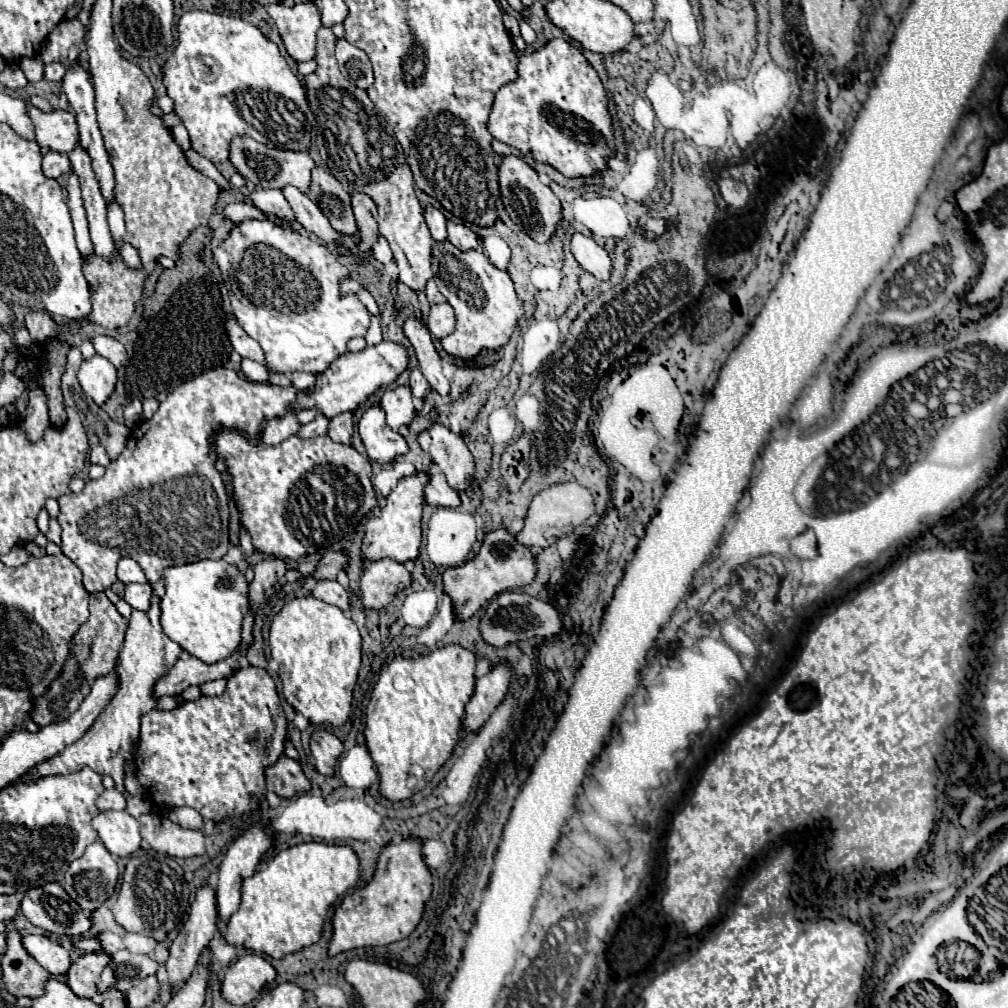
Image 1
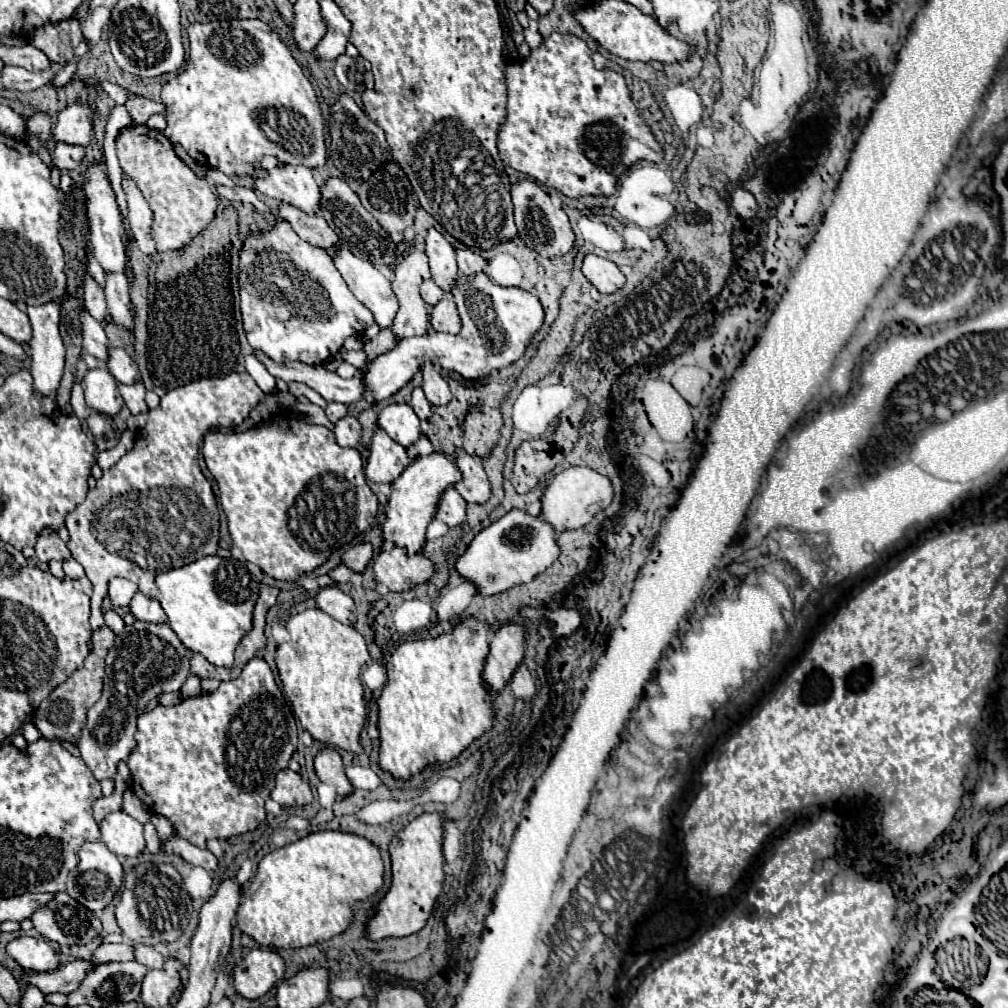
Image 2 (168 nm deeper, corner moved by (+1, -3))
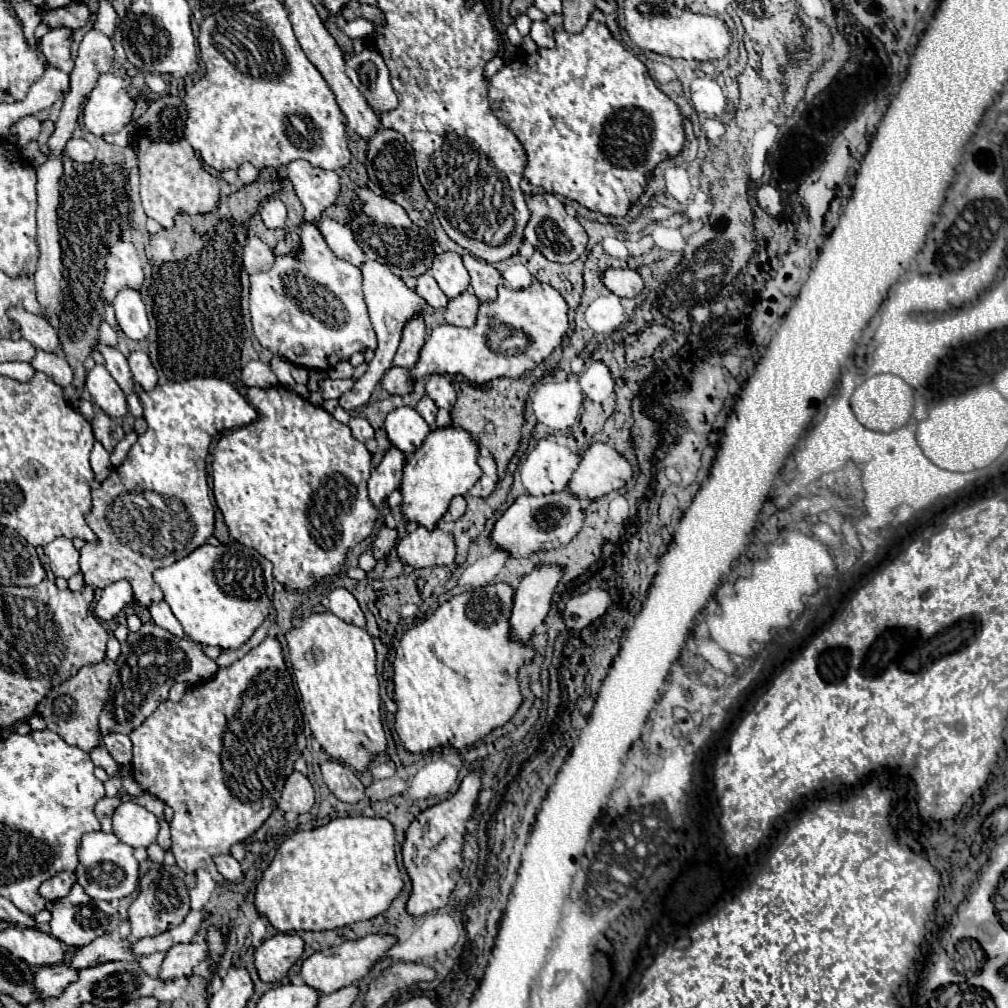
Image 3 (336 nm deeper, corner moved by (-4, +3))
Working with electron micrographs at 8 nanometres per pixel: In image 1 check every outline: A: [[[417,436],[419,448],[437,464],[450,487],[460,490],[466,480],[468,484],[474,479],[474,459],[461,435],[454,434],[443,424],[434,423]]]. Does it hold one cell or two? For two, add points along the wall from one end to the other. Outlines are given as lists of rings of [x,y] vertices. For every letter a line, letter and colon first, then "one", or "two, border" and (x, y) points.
A: one

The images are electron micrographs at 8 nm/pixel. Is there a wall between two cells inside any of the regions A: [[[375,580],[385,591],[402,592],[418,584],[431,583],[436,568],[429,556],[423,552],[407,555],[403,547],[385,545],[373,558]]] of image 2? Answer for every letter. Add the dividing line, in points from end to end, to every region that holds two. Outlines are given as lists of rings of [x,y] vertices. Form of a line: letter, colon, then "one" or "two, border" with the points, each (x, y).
A: one

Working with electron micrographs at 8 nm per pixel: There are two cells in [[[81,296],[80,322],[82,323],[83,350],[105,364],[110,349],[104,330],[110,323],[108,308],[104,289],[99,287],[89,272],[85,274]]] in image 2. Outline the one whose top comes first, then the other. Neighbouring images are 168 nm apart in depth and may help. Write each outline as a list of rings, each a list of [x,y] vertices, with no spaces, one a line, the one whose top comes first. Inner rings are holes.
[[[88,272],[85,274],[83,288],[81,290],[82,306],[89,312],[94,319],[103,326],[107,327],[110,323],[108,308],[105,299],[105,292],[99,284],[95,282],[93,276]]]
[[[84,306],[80,307],[80,322],[82,323],[84,352],[93,355],[93,357],[105,364],[110,344],[103,326],[85,310]]]

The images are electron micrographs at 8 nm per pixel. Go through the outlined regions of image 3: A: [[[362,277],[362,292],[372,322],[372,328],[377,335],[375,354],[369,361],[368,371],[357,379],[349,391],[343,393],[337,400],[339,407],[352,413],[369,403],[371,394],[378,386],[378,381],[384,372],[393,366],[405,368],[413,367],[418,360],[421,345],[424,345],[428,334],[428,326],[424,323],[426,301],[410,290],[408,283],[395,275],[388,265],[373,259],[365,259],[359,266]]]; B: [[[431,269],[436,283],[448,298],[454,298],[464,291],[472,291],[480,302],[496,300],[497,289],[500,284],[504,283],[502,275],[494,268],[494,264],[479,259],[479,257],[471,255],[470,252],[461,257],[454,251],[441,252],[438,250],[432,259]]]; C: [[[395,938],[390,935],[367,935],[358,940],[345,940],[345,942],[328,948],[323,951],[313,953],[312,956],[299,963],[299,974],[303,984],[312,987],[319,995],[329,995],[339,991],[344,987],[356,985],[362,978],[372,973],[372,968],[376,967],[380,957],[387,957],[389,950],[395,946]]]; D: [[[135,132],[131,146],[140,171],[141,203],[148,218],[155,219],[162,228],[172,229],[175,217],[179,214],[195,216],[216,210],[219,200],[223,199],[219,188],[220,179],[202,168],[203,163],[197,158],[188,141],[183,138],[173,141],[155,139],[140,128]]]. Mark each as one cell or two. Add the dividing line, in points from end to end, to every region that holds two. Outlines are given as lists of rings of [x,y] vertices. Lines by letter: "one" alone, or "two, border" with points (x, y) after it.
A: two, border (422, 313), (414, 314), (405, 323), (392, 359), (393, 365)
B: two, border (463, 257), (462, 263), (470, 278), (470, 290)
C: one
D: one

